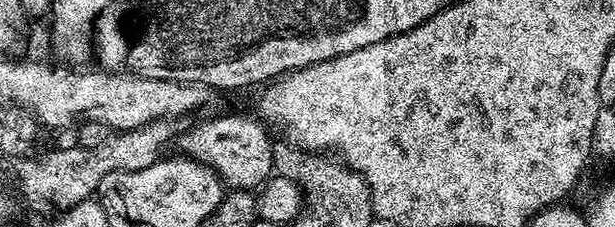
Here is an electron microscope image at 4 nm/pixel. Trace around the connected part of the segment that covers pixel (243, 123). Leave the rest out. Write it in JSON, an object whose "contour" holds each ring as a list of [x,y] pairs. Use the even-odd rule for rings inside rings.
{"contour":[[[221,116],[193,127],[190,132],[184,131],[179,143],[190,159],[209,165],[230,189],[253,190],[260,187],[274,171],[273,140],[266,130],[269,131],[266,125],[253,116]]]}

